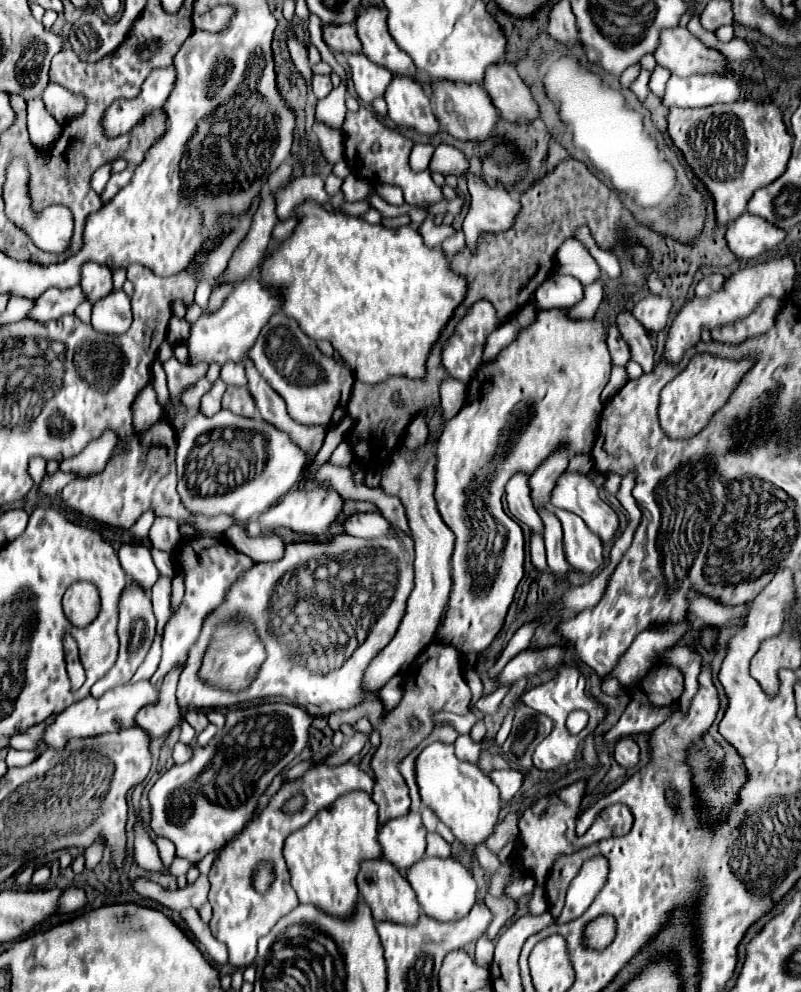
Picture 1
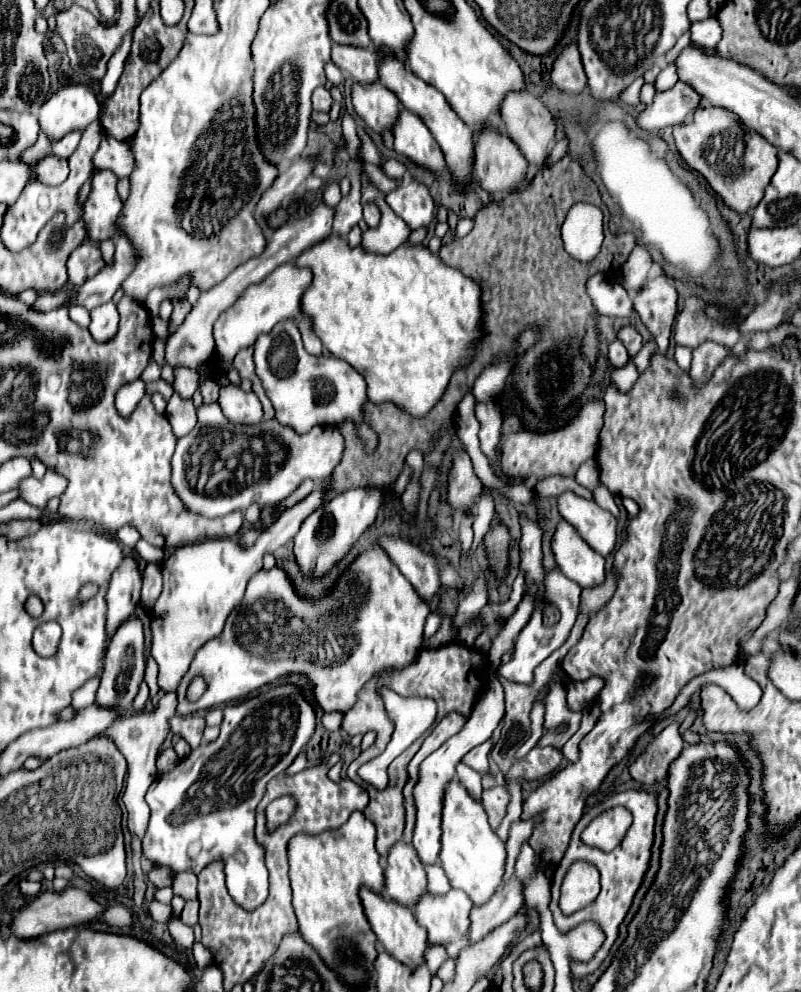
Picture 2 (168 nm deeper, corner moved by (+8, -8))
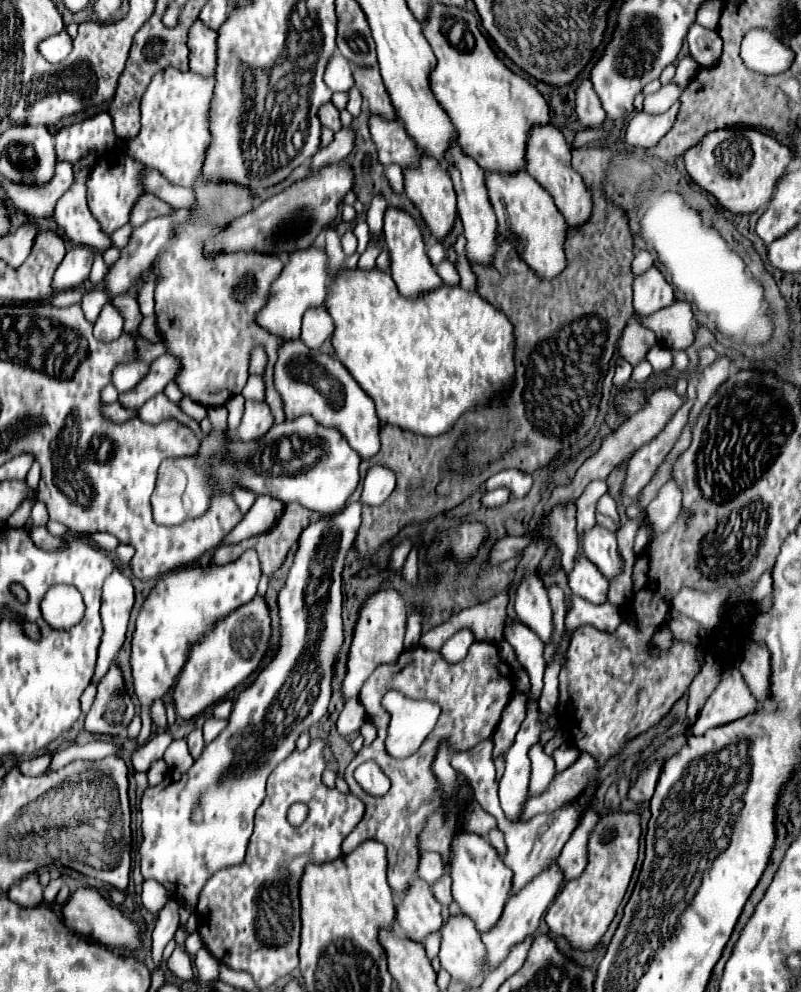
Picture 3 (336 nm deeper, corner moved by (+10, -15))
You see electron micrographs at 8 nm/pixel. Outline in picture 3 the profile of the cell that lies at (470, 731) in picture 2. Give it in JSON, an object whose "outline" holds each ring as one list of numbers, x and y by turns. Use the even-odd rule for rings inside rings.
{"outline":[[421,853,421,863,419,863,419,877,433,885,439,881,445,873,449,871,449,865,445,865,443,857,439,853]]}

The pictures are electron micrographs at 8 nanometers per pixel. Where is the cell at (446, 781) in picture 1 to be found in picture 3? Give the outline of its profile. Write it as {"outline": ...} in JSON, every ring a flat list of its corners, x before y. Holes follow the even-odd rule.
{"outline":[[455,833,451,843,451,879,453,879,453,899,459,903,465,915,469,915,479,933,487,933,499,921,503,907,511,893,513,871,505,867,497,851,491,847,489,841,481,835,469,833]]}

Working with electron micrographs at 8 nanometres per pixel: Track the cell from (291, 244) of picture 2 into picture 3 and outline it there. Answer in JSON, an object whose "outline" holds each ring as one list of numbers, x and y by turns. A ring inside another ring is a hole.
{"outline":[[161,355,157,361,151,363,147,375,131,391,119,395,119,403,125,409,143,407,145,401,149,401,151,397,161,393,165,389,165,385,169,381,173,381,173,367,177,367,177,363,173,363,173,359,169,359,169,355]]}

